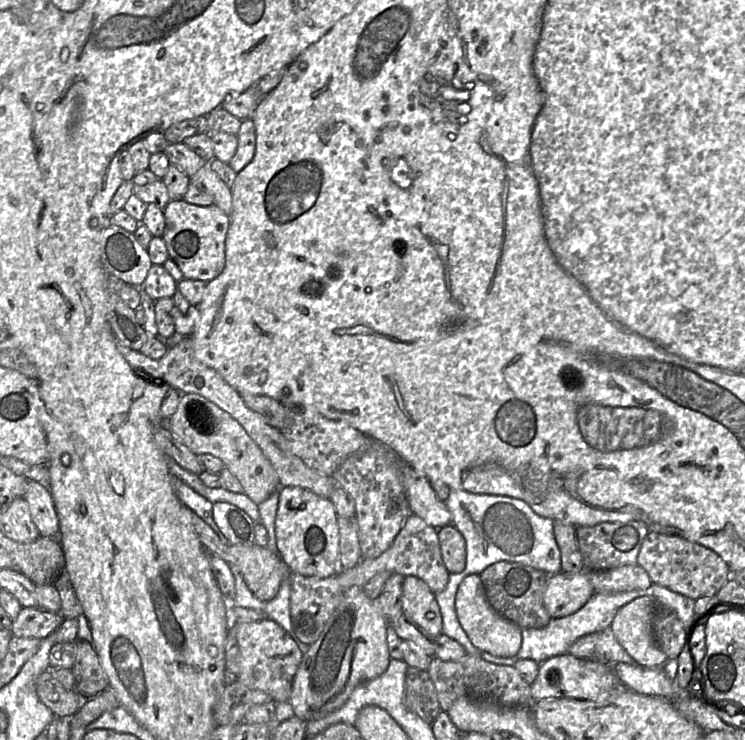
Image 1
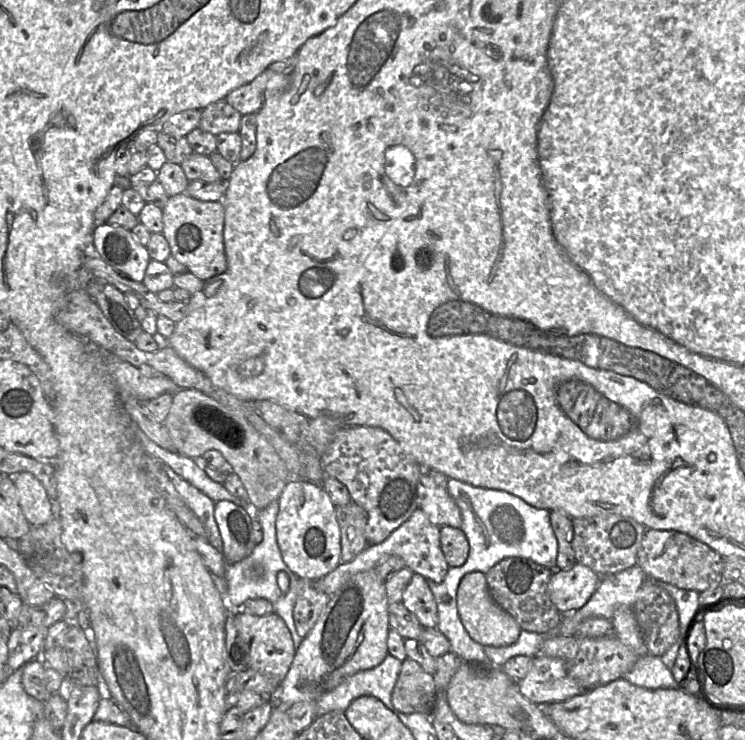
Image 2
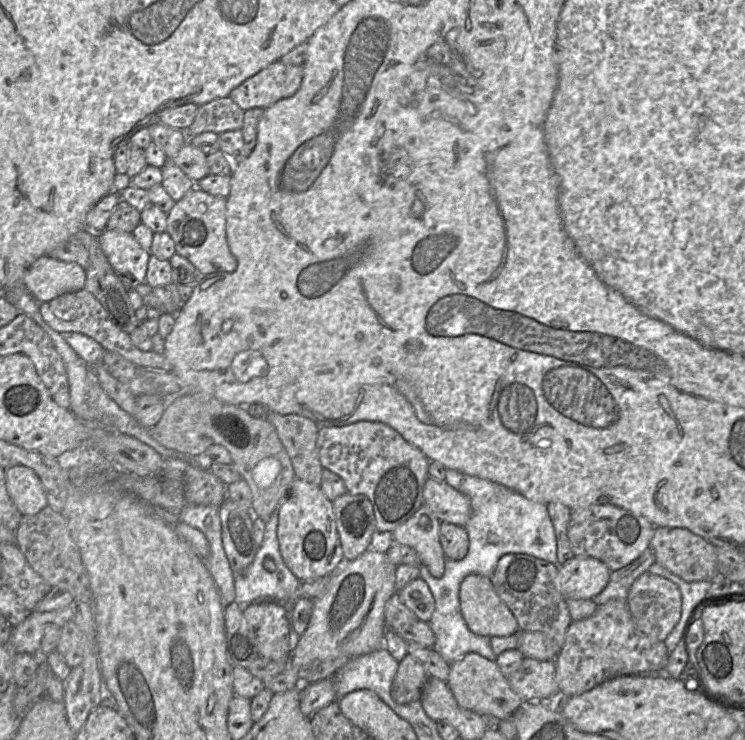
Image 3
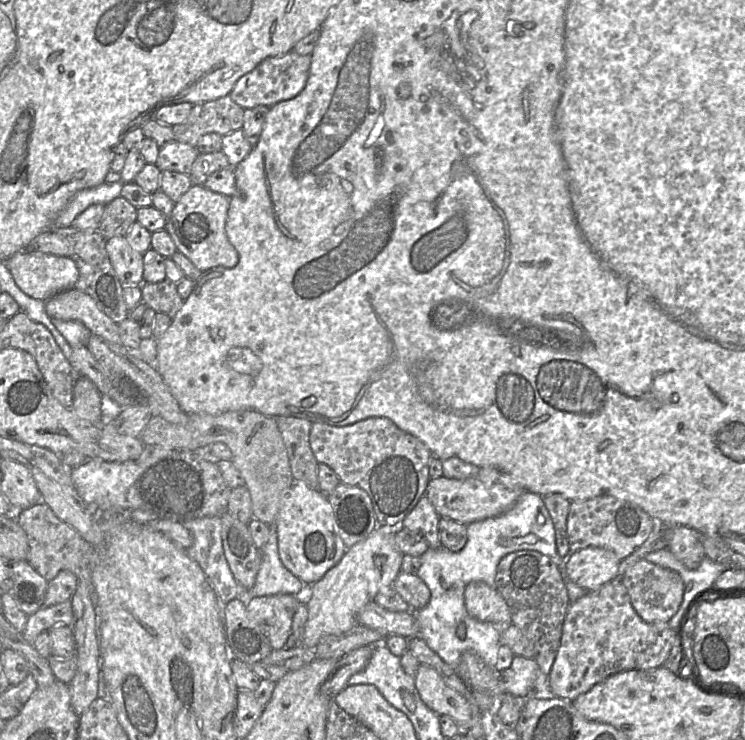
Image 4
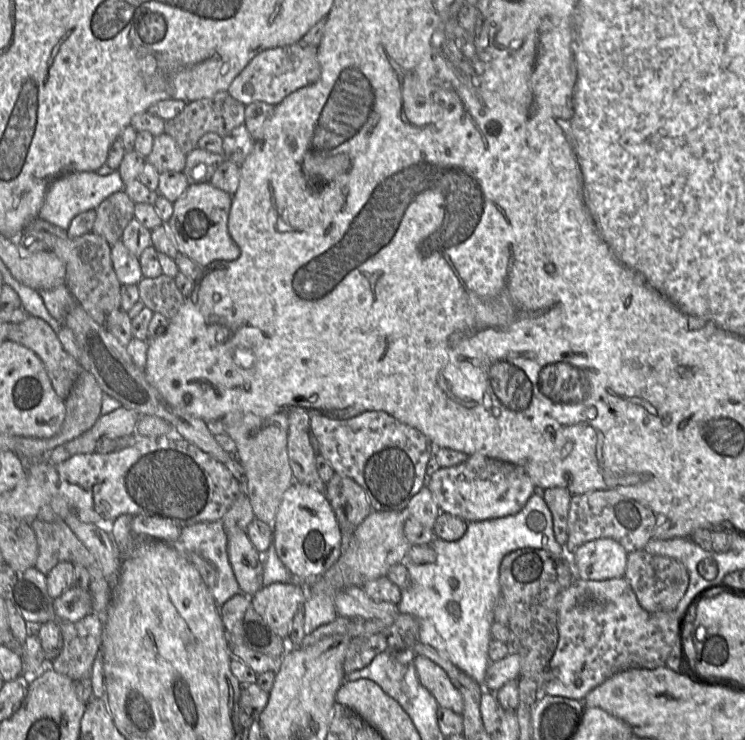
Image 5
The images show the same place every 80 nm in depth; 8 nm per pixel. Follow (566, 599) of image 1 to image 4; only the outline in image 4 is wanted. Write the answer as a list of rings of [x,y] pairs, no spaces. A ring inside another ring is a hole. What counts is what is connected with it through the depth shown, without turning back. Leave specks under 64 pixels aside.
[[[591,546],[567,556],[564,573],[577,586],[590,591],[616,578],[619,563],[614,552]]]

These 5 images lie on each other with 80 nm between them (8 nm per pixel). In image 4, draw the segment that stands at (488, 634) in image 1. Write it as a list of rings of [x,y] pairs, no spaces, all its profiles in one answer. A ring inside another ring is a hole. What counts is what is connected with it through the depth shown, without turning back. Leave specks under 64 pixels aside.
[[[469,582],[464,588],[463,598],[470,617],[497,626],[511,623],[511,612],[505,600],[495,588],[485,582]]]

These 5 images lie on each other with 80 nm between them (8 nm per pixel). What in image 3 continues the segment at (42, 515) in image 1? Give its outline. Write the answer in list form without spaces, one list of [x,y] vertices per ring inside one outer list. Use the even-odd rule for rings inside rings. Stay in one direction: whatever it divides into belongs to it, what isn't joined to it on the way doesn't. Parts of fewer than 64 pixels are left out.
[[[30,468],[6,469],[5,481],[8,495],[22,515],[35,515],[48,505],[43,485]]]

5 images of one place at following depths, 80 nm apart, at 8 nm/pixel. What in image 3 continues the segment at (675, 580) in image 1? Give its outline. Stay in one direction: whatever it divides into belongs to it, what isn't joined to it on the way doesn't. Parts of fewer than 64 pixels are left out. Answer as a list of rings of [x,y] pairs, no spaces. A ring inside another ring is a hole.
[[[654,527],[649,548],[656,564],[686,582],[711,581],[718,574],[716,547],[686,528]]]

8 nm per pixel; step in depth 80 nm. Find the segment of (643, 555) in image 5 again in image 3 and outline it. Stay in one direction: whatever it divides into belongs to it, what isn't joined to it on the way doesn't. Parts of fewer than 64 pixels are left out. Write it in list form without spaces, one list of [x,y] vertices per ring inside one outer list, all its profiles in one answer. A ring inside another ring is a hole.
[[[649,571],[635,579],[626,601],[637,630],[655,641],[665,641],[681,616],[681,593],[678,586]]]

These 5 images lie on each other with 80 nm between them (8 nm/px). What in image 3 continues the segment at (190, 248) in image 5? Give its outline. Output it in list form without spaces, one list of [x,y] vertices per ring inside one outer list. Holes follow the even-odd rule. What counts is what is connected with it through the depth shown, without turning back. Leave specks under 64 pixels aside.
[[[194,187],[167,214],[166,232],[174,241],[176,253],[188,259],[199,276],[231,273],[237,267],[226,239],[226,199]]]

